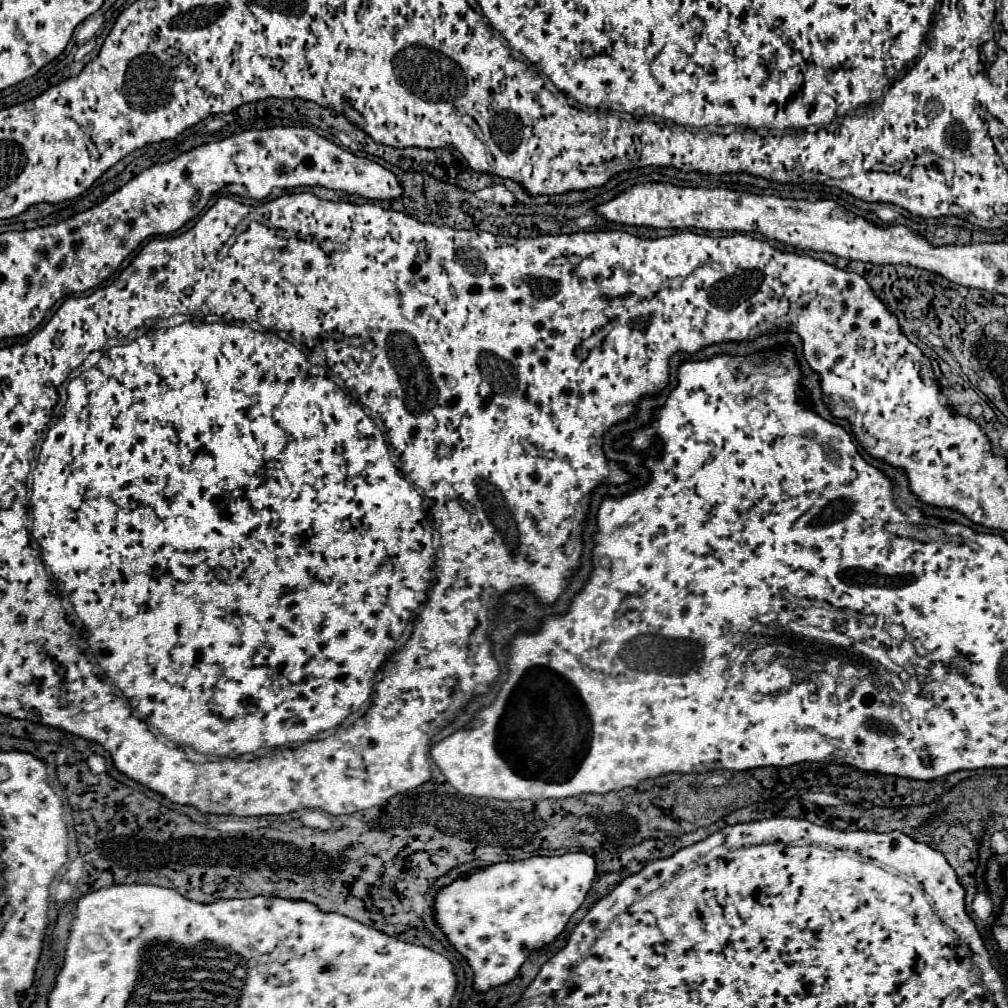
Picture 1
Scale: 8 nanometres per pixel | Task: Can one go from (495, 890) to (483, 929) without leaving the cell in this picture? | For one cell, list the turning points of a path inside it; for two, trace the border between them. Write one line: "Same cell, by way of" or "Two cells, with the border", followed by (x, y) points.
Same cell, by way of (485, 907)

